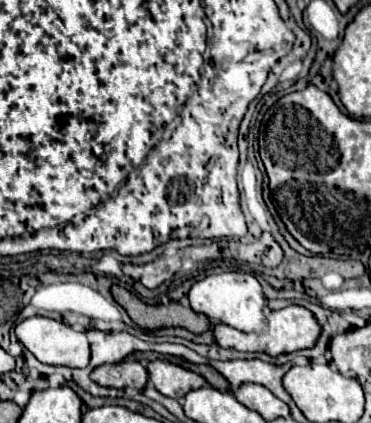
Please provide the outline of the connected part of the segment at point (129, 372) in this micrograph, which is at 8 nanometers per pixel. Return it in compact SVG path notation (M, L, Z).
M121 361L117 365L101 365L93 369L91 379L103 387L143 389L147 383L147 369L139 361Z

